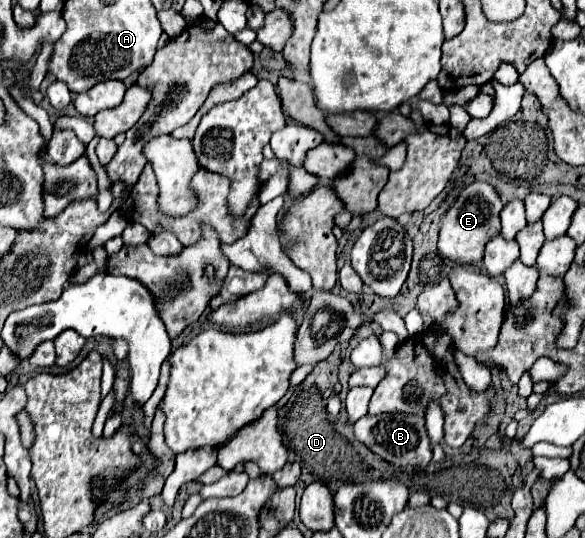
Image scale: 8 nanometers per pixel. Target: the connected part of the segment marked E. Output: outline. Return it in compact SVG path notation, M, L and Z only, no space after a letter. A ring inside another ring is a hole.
M478 181L462 189L454 205L448 209L446 217L442 219L438 249L446 259L452 259L460 265L466 263L478 263L482 261L482 253L486 243L500 233L500 211L504 209L504 203L500 201L496 189L490 183Z

